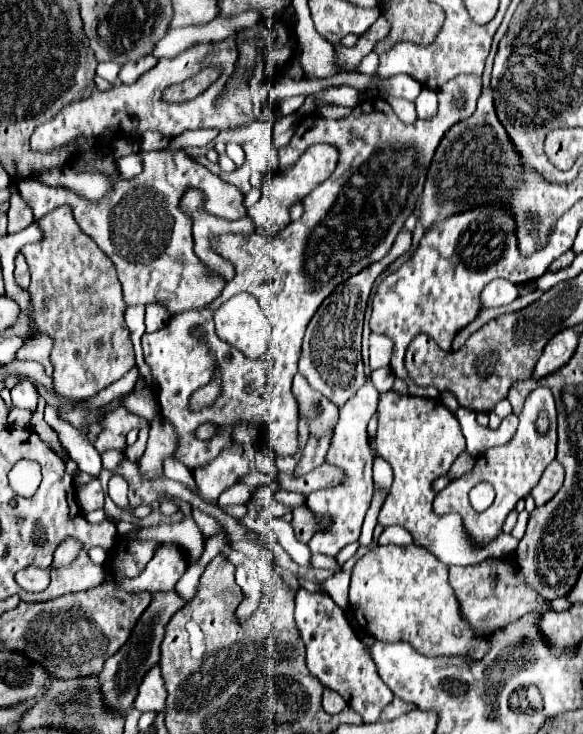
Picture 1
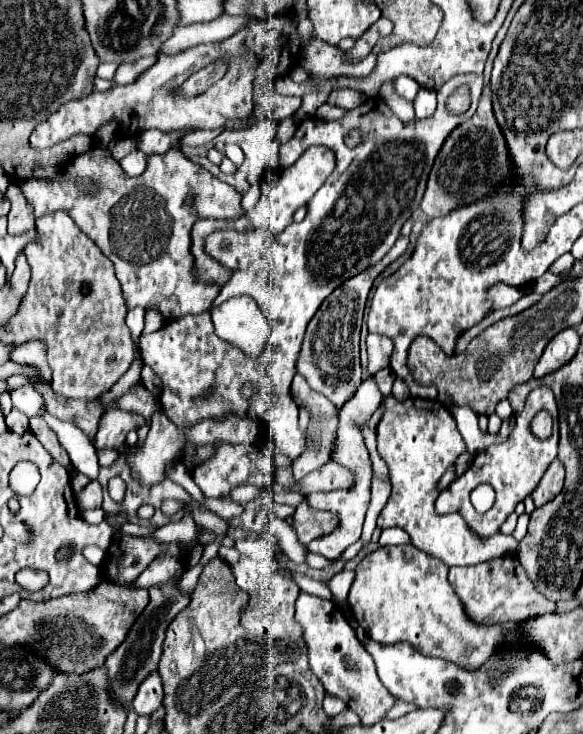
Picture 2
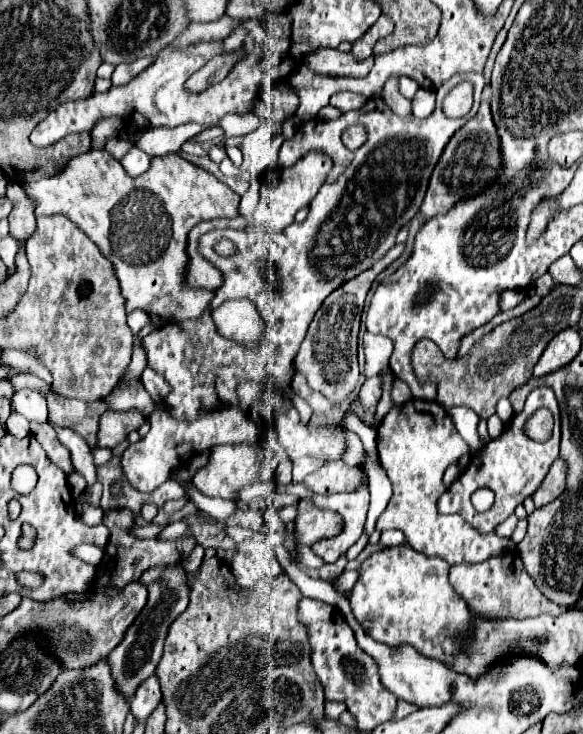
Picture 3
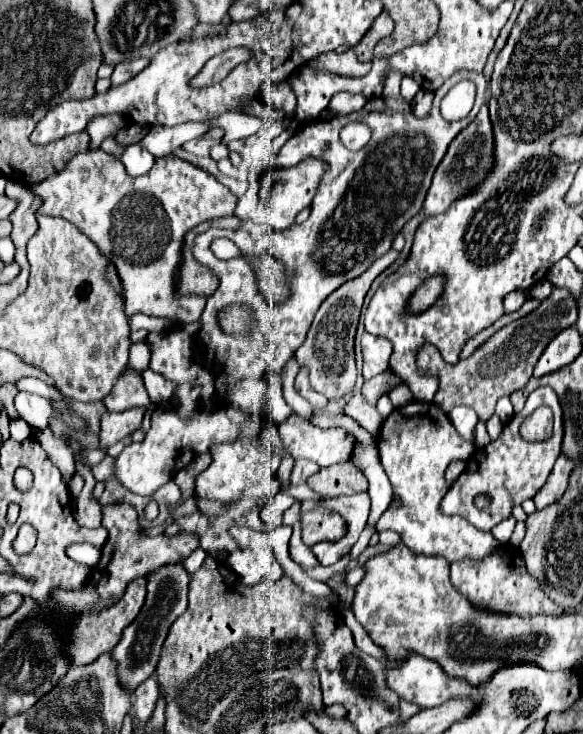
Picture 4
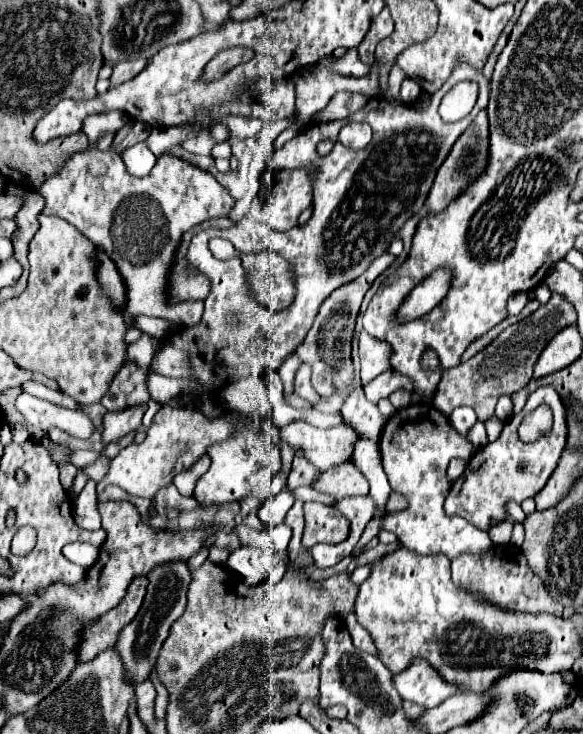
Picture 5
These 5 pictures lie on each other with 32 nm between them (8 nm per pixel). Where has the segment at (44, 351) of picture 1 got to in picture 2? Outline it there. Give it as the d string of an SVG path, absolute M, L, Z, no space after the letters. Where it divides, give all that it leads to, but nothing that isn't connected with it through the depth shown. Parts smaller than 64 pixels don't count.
M20 346L10 352L10 360L24 366L38 368L38 374L50 382L52 372L48 370L48 364L44 362L44 346Z

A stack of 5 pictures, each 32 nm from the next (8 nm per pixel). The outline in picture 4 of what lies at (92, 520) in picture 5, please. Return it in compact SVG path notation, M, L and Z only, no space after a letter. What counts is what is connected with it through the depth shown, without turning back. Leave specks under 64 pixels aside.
M76 464L76 468L78 468L78 474L82 474L86 478L86 484L75 500L76 522L80 522L80 526L84 526L84 528L100 528L102 523L101 506L93 498L96 480L90 474L88 464Z

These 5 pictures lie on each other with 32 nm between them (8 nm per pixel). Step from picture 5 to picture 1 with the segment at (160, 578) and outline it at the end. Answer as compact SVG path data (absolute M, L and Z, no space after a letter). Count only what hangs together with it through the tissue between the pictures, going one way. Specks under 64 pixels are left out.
M168 590L168 592L156 592L152 594L152 602L150 606L144 610L144 614L138 618L136 626L132 628L132 634L128 638L128 642L106 660L104 670L100 674L100 682L102 682L102 694L104 694L104 702L108 708L118 710L118 712L126 712L136 694L138 694L138 682L142 682L142 678L146 676L146 672L150 668L154 668L160 660L160 644L164 638L164 628L170 622L170 618L184 606L186 602L178 596L176 590Z

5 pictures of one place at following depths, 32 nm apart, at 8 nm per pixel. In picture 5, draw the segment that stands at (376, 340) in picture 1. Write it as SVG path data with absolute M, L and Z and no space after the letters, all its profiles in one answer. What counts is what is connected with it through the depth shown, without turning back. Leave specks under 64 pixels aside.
M364 330L360 332L358 342L360 342L360 378L362 378L362 386L366 386L378 374L390 368L390 350L388 344L376 342Z

